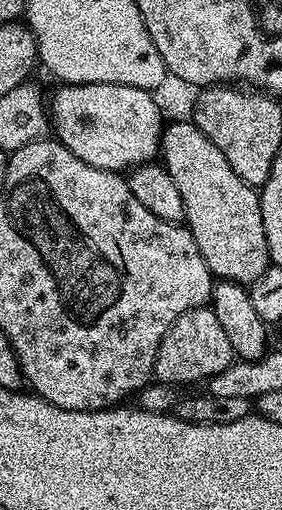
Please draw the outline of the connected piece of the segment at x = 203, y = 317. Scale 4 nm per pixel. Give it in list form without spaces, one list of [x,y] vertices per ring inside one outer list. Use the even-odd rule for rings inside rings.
[[[209,306],[194,308],[177,322],[165,334],[159,347],[155,363],[154,379],[161,384],[180,386],[179,384],[199,384],[213,379],[221,370],[225,370],[236,359],[233,349],[229,346],[229,338],[217,322],[217,314]]]

